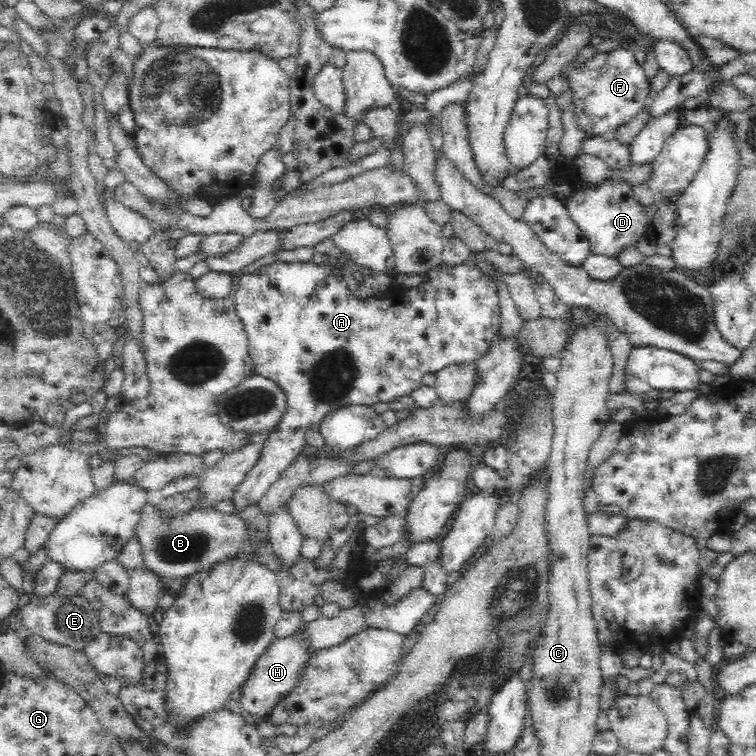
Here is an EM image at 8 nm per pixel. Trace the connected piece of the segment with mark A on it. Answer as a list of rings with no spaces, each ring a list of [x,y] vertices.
[[[313,260],[306,262],[285,262],[276,261],[274,263],[261,266],[254,273],[242,274],[238,282],[238,289],[232,293],[235,298],[235,309],[237,315],[241,318],[244,330],[248,337],[248,352],[255,366],[255,373],[261,374],[284,389],[286,393],[288,408],[282,415],[280,422],[273,428],[263,444],[263,451],[258,462],[254,464],[253,469],[245,476],[245,479],[238,484],[236,490],[232,494],[234,500],[234,508],[236,515],[248,508],[248,505],[257,503],[264,493],[278,480],[278,474],[284,472],[290,466],[298,454],[302,452],[302,448],[307,444],[305,436],[312,428],[317,428],[317,425],[322,422],[322,418],[332,410],[340,408],[340,406],[364,405],[370,406],[379,402],[392,402],[401,397],[411,395],[416,388],[422,384],[422,376],[424,374],[436,374],[438,370],[450,364],[458,364],[460,362],[475,362],[483,354],[486,354],[494,336],[499,334],[499,296],[497,295],[497,285],[490,276],[488,276],[476,262],[468,260],[456,266],[450,266],[442,262],[440,266],[434,267],[423,275],[423,281],[411,288],[393,287],[387,293],[379,296],[372,296],[366,299],[359,299],[348,289],[348,284],[344,281],[342,274],[338,268],[328,266],[328,264],[315,264]]]

